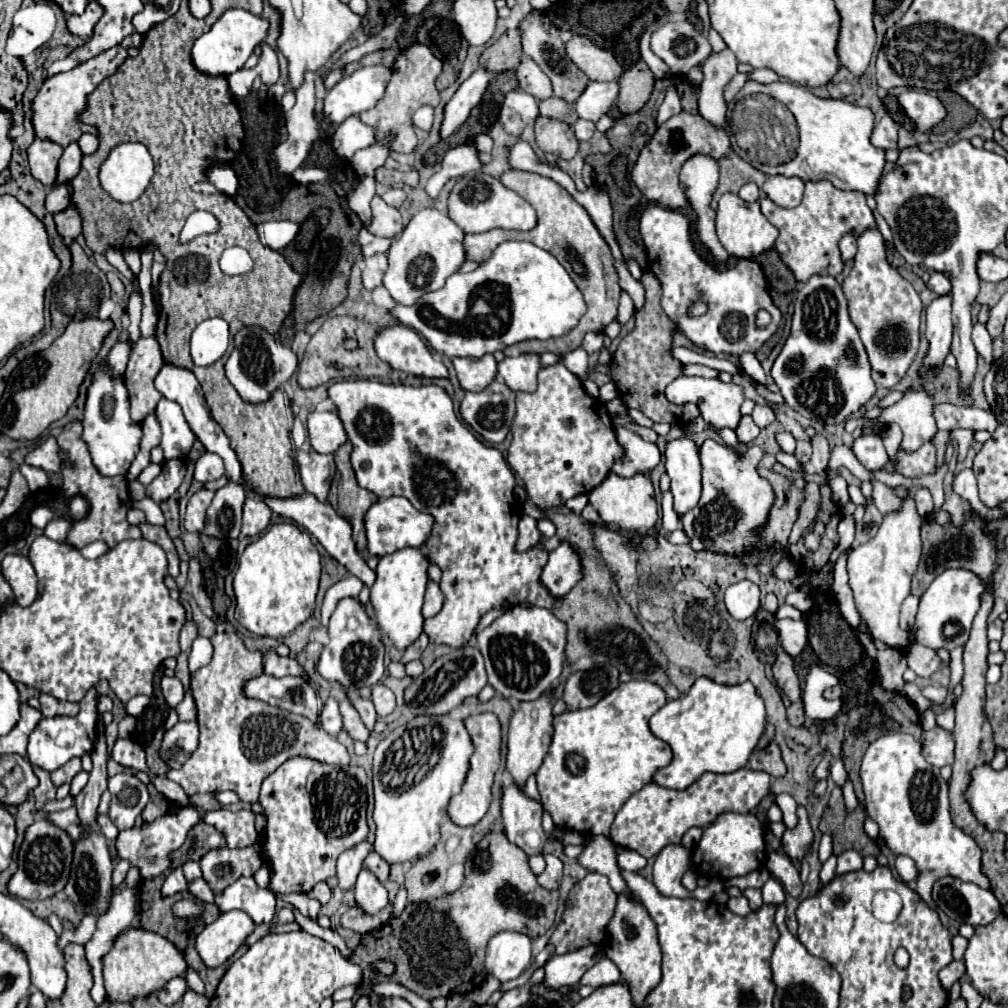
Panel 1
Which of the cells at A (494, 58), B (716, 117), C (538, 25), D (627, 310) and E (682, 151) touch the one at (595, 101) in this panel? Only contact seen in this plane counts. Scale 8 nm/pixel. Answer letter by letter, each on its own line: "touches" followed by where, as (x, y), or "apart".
A: apart
B: apart
C: touches (582, 91)
D: apart
E: apart

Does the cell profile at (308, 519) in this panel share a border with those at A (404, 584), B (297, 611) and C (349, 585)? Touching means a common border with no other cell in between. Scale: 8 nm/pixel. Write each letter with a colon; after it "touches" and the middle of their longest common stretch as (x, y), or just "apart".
A: touches (375, 578)
B: touches (301, 528)
C: touches (357, 577)

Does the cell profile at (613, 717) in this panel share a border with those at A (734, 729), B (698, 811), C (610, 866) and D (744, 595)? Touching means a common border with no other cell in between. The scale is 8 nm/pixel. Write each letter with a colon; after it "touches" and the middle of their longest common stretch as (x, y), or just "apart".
A: touches (660, 739)
B: touches (623, 805)
C: touches (598, 835)
D: apart

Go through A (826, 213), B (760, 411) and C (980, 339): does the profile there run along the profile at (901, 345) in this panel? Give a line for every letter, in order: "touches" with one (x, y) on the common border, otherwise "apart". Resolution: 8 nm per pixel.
A: touches (866, 229)
B: apart
C: apart

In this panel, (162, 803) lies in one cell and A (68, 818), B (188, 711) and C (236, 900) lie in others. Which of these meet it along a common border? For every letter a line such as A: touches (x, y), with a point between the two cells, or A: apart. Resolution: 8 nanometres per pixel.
A: apart
B: apart
C: apart

